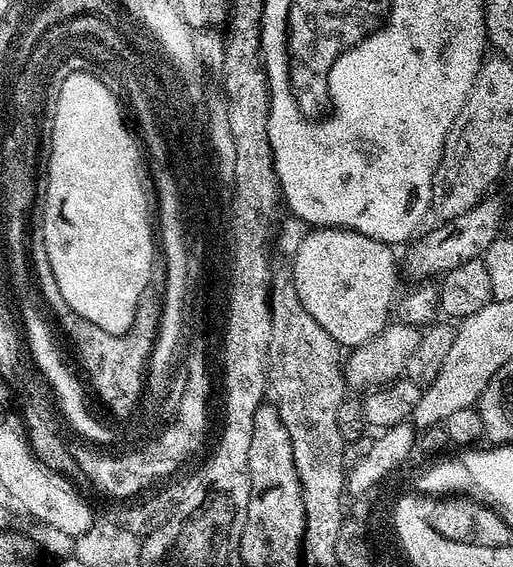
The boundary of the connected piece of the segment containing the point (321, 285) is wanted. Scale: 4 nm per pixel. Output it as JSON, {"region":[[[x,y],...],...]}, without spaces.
{"region":[[[313,227],[297,245],[291,258],[295,289],[303,307],[338,346],[356,347],[367,343],[391,321],[391,310],[395,305],[397,289],[397,257],[394,246],[379,239],[371,239],[354,229],[336,227]]]}

